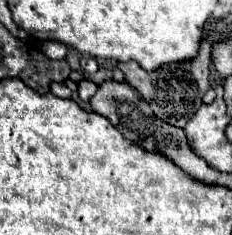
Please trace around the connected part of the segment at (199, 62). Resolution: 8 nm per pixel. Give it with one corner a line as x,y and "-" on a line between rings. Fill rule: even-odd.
204,40
198,50
198,56
192,60
182,60
182,62
172,62
164,64
152,72
146,72
138,62
122,62
118,68
124,72
128,84
136,88
142,98
150,104
152,112
162,118
164,122
170,122
178,128
184,128
186,122
196,114
198,106
202,106
202,96
210,88
210,70
211,70
211,52
212,43

